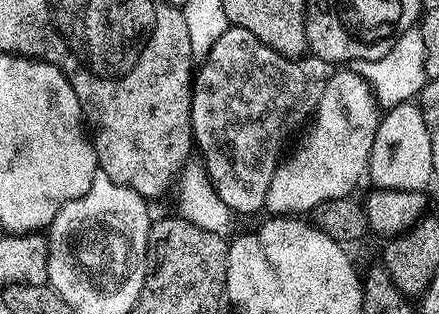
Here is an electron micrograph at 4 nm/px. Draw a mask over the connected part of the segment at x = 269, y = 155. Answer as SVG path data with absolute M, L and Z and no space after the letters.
M227 27L224 35L216 39L212 51L208 51L197 68L192 82L190 118L194 128L193 144L197 152L198 149L202 152L200 159L205 171L231 213L254 213L265 206L268 183L272 183L272 175L283 156L282 141L289 139L290 132L301 121L306 123L313 118L331 72L331 62L313 55L303 55L297 59L285 57L260 43L252 31Z

